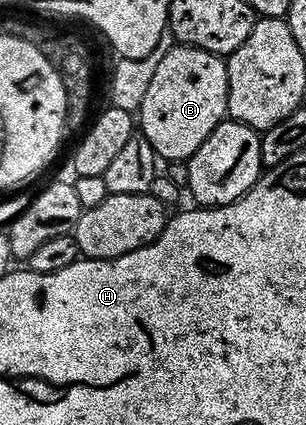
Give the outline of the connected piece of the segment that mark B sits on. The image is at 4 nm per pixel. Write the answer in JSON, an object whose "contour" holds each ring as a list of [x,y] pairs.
{"contour":[[[176,45],[173,51],[166,52],[158,59],[150,89],[146,89],[146,97],[138,112],[138,127],[161,160],[169,159],[172,163],[183,164],[192,159],[194,153],[202,149],[204,142],[228,118],[228,63],[221,56],[191,45]]]}

